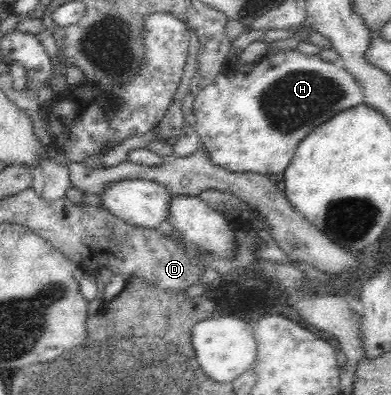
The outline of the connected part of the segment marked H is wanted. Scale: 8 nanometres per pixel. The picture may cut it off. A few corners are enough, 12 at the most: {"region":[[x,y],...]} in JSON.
{"region":[[293,49],[192,103],[217,167],[280,176],[310,131],[365,101]]}

